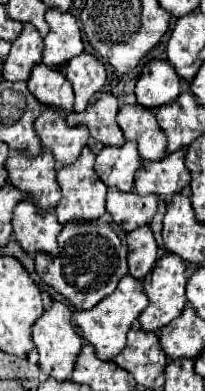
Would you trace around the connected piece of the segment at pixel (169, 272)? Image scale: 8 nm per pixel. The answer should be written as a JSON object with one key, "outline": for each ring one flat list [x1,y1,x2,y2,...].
{"outline":[[179,255,161,257,151,275,145,275,143,287,149,295,149,305,139,315,141,329,159,333,161,327,171,323,181,315,187,297,185,297,185,261]]}

